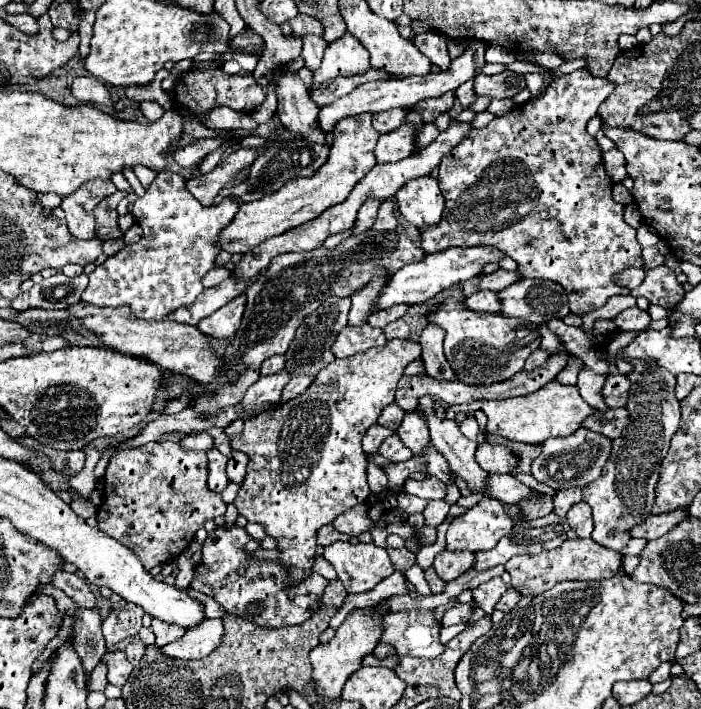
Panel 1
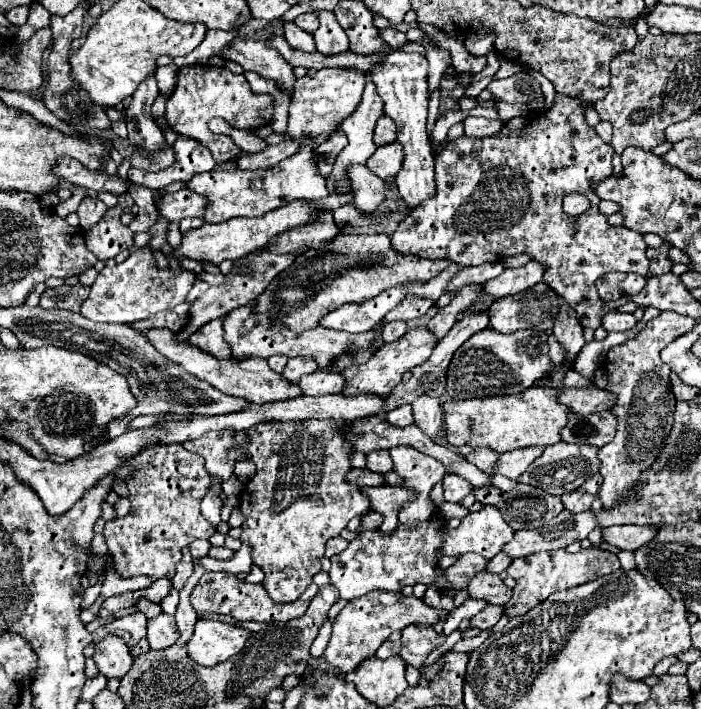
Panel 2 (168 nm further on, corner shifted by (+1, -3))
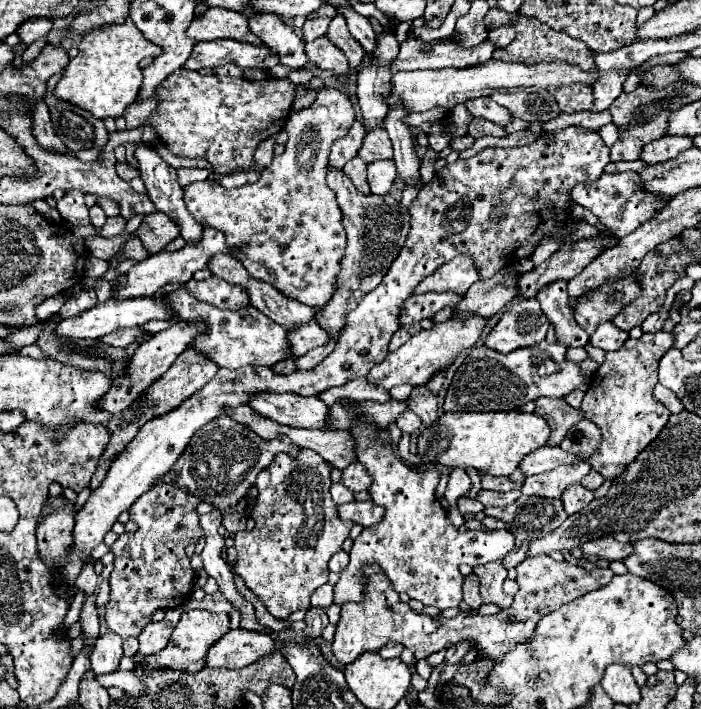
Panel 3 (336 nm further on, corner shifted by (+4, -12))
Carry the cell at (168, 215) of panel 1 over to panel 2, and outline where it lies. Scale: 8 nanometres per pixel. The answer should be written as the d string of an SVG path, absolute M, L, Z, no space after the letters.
M161 215L149 229L149 243L137 251L133 251L123 263L117 263L115 267L105 267L99 271L95 283L91 285L89 297L81 305L81 315L91 321L105 321L105 323L135 323L141 319L147 319L159 311L169 311L175 305L183 303L187 299L187 293L191 291L197 275L193 271L175 271L175 269L161 269L155 261L155 251L161 251L161 247L167 243L167 233L171 221L163 219Z

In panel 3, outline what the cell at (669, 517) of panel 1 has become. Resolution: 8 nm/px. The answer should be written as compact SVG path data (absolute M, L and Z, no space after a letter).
M604 536L604 538L588 540L586 544L582 544L582 552L586 556L596 556L596 558L604 558L604 560L624 560L626 556L632 554L632 546L622 544L622 542L614 540L612 536Z

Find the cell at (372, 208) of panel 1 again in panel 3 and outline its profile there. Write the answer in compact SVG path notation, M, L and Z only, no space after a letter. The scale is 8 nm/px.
M356 156L356 158L352 158L348 164L344 164L344 172L352 178L354 186L356 186L360 192L370 194L368 182L366 182L366 166L368 166L368 164Z

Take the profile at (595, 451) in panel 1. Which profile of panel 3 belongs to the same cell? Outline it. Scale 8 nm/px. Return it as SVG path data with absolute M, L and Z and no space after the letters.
M574 464L574 466L558 466L550 472L528 476L522 494L526 496L542 496L542 498L560 498L568 484L580 482L590 472L590 464Z

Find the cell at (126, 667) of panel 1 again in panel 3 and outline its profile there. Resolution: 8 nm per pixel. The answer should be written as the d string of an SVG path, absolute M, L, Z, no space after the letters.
M106 632L104 636L98 638L90 654L90 664L96 674L108 674L116 670L120 658L122 658L122 638L116 636L114 632Z

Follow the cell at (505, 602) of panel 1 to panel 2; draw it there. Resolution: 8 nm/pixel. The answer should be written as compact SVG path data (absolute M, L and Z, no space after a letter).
M487 605L481 613L477 613L473 619L471 619L471 627L477 627L477 629L491 629L503 615L503 607L501 605Z

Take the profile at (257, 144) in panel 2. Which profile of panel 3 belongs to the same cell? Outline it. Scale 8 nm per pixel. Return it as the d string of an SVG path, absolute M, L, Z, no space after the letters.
M268 138L268 140L264 140L264 142L258 146L256 156L254 156L256 168L258 168L258 170L264 170L264 168L272 162L272 156L274 156L274 144L276 144L276 140L274 140L274 138Z

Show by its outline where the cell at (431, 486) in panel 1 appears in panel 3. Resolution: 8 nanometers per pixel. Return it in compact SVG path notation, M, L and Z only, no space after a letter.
M348 502L338 506L338 516L342 520L352 520L354 524L360 524L364 528L378 524L384 516L384 508L376 506L374 502Z

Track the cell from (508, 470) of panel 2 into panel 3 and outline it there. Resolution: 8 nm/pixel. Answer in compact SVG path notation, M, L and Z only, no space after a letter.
M538 448L536 452L528 454L522 462L520 462L520 470L524 476L532 476L532 474L542 474L548 472L550 468L556 468L560 464L576 464L576 462L584 462L582 456L572 456L572 452L564 452L562 448Z

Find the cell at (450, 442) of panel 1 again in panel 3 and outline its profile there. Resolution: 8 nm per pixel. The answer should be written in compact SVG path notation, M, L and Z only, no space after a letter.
M416 386L412 388L412 394L408 398L408 408L422 418L422 424L428 426L436 420L438 404L436 404L436 394L432 394L426 386Z

